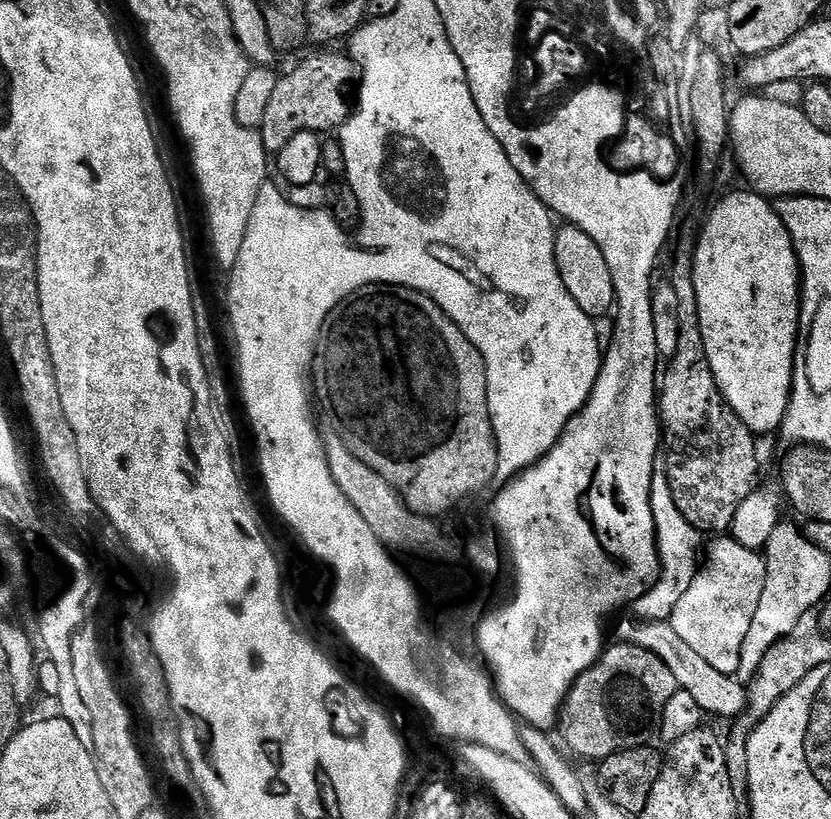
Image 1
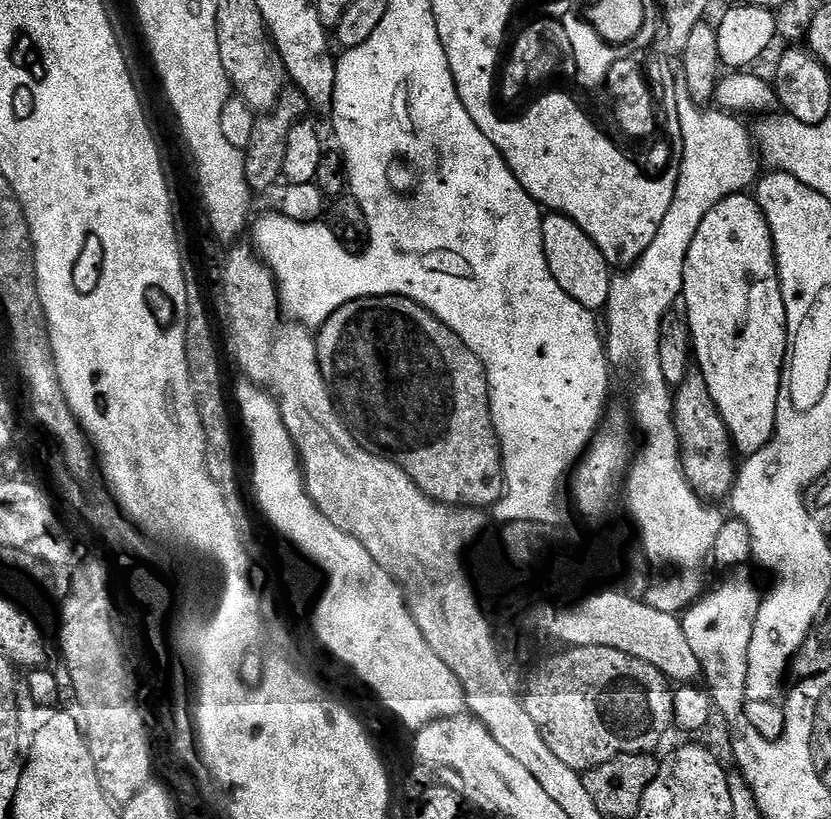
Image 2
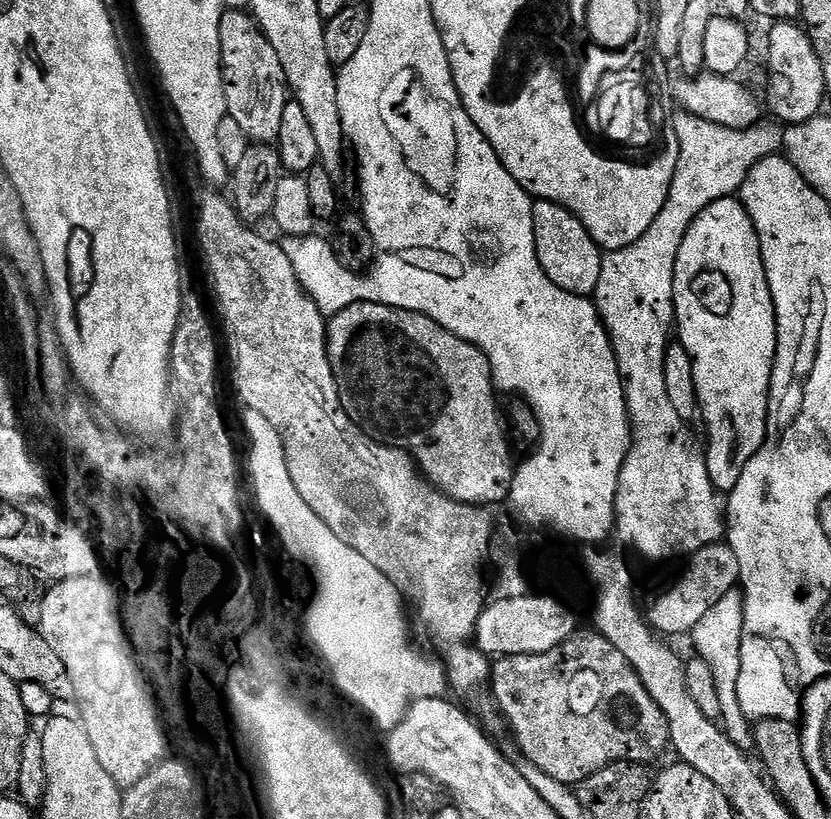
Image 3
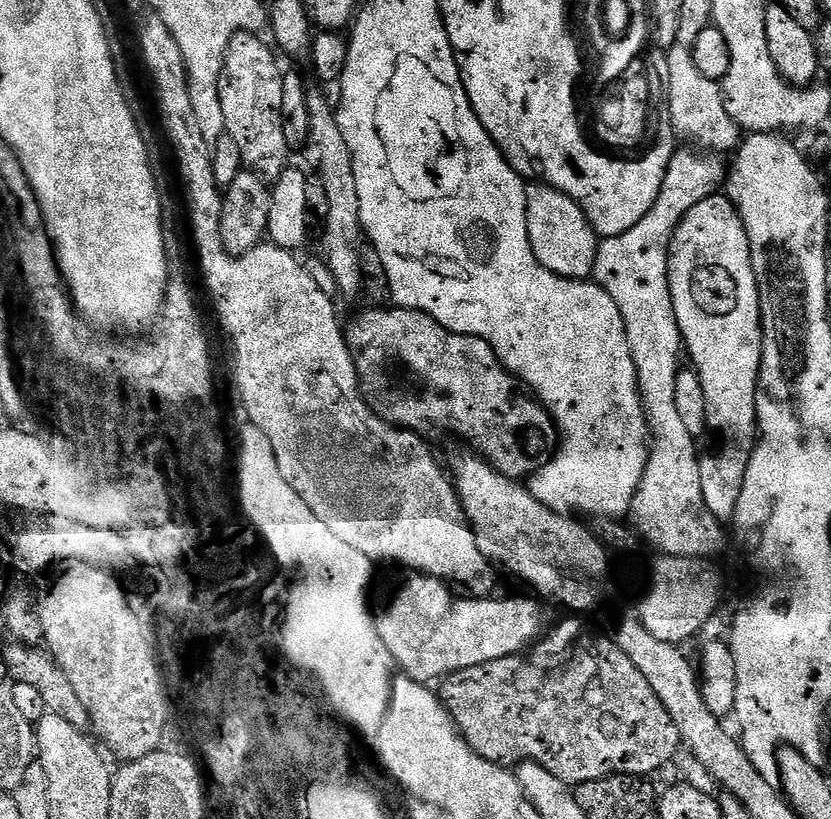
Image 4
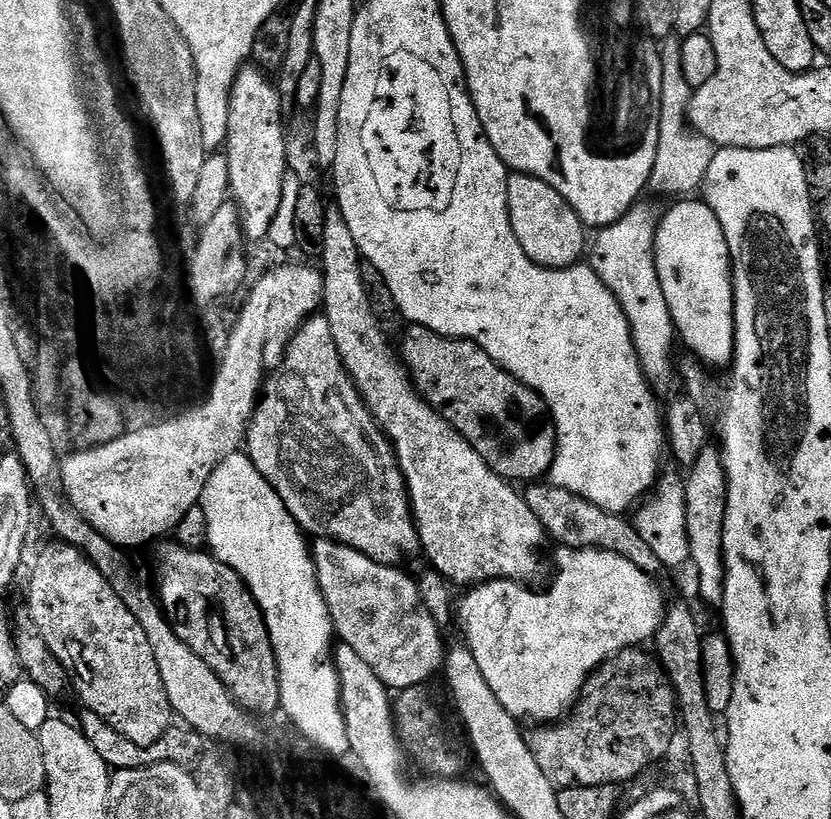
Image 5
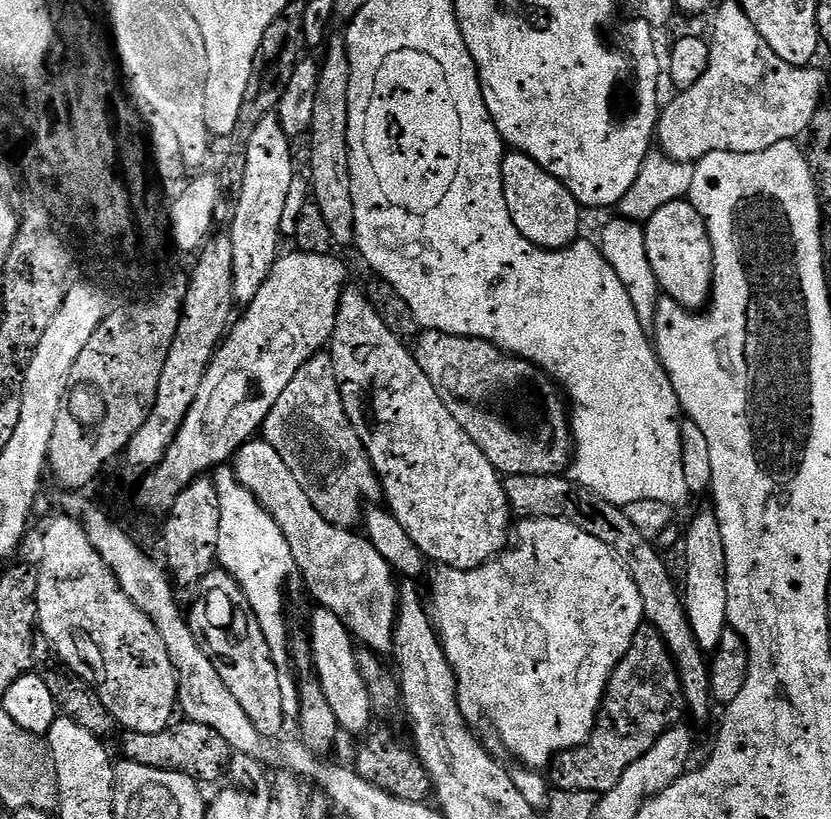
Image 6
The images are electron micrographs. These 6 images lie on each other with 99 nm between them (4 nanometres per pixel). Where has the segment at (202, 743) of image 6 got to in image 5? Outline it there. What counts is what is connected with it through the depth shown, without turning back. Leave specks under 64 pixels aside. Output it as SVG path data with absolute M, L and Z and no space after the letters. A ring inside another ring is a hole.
M87 710L81 711L81 713L80 720L78 719L79 730L86 738L86 742L90 742L90 746L94 746L94 750L98 750L98 758L102 758L102 762L106 762L109 769L121 772L155 764L176 764L179 768L192 770L201 760L203 752L201 741L205 736L196 732L192 727L169 726L162 734L162 738L158 738L158 742L154 742L150 746L138 746L138 742L130 742L130 738L126 738L126 734L120 734L118 730L114 730L114 726L110 726L105 720L98 718L98 714Z

